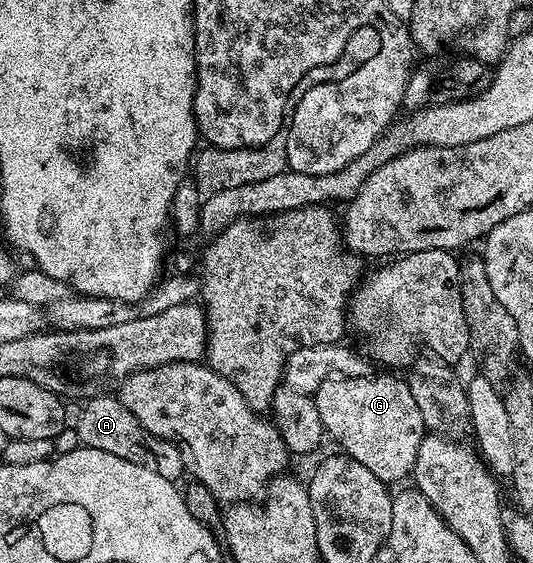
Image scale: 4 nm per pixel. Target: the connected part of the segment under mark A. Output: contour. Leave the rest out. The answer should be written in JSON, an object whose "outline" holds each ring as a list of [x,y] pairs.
{"outline":[[[104,393],[85,399],[77,430],[83,446],[100,448],[100,452],[112,452],[112,456],[120,456],[120,460],[132,460],[132,464],[152,468],[152,472],[160,472],[160,476],[171,480],[183,477],[182,457],[177,448],[163,438],[148,433],[140,420],[136,420],[136,416],[132,416],[132,412],[128,412],[128,408],[124,408],[116,396]]]}

